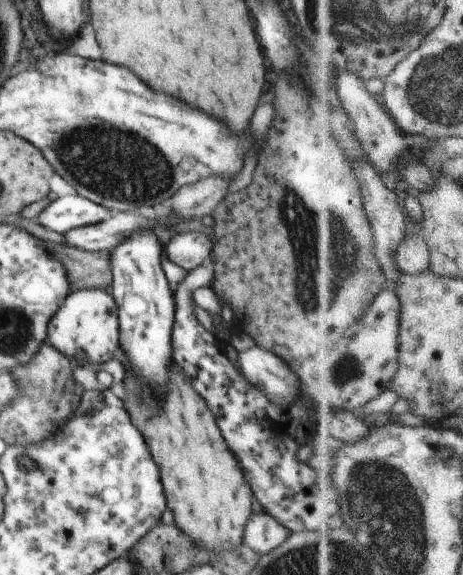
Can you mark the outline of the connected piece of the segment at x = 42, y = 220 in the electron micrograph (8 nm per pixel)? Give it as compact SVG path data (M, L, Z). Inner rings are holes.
M66 196L50 202L37 216L36 222L64 234L74 227L93 225L106 220L110 210L83 196Z

